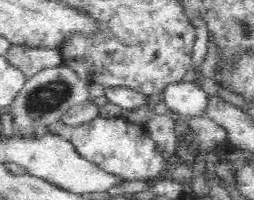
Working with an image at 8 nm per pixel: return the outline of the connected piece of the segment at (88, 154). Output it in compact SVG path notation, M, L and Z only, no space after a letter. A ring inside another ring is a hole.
M98 116L88 123L76 126L72 131L70 141L82 157L98 164L98 167L104 171L125 176L125 179L156 179L165 166L164 157L156 148L156 142L150 138L146 128L121 116L112 119Z

